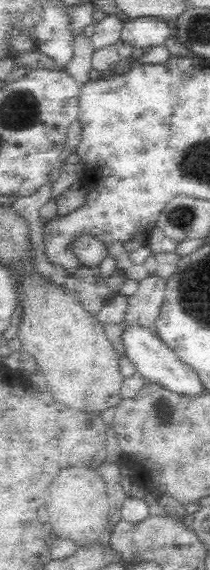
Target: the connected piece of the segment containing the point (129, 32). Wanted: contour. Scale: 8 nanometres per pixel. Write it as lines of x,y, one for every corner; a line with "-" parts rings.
141,16
127,20
122,28
122,39
144,52
152,46
166,44
171,37
169,23
157,16

